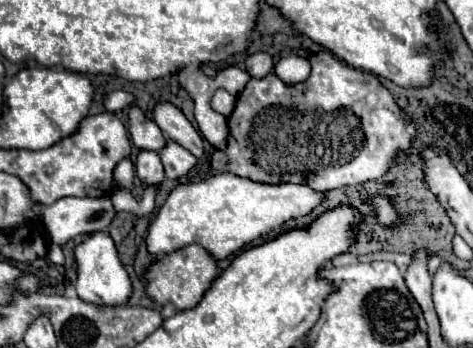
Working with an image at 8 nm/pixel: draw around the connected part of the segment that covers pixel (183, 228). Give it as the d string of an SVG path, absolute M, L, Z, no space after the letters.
M218 173L200 183L178 185L148 227L148 251L162 257L186 245L198 243L216 259L226 259L252 241L266 237L286 221L310 215L324 201L324 197L326 193L314 191L308 183L268 185L238 177L234 173Z

